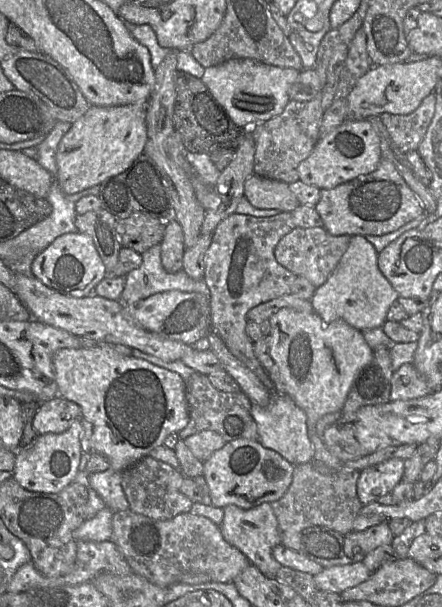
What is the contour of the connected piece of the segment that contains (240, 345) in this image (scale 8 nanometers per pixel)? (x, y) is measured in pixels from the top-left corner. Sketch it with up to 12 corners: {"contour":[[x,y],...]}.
{"contour":[[291,212],[233,213],[206,252],[212,329],[271,392],[247,313],[291,294]]}

